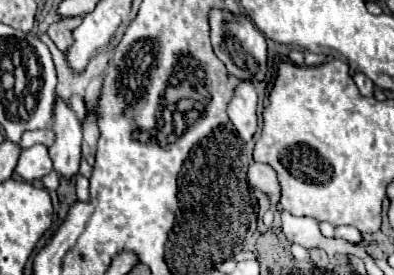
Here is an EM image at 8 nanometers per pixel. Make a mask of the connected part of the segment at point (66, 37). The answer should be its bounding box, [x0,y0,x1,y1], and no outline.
[47,19,81,53]

